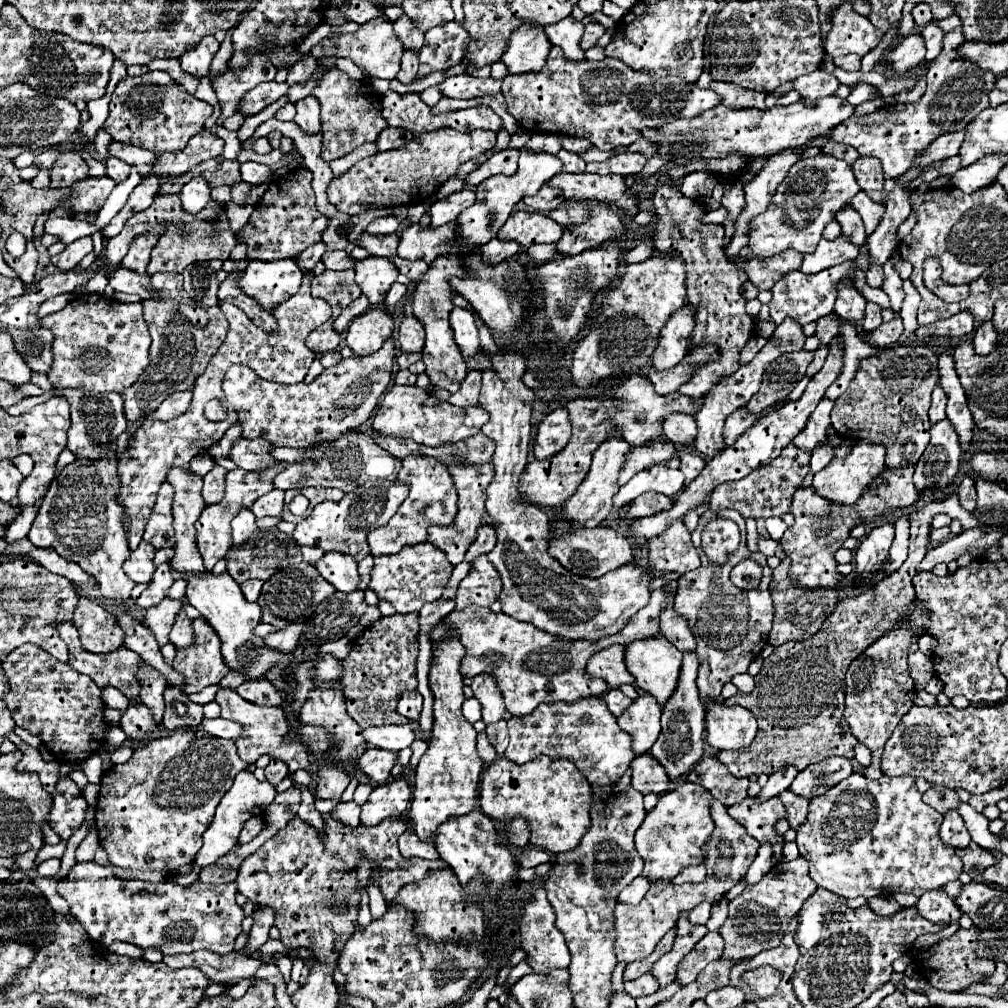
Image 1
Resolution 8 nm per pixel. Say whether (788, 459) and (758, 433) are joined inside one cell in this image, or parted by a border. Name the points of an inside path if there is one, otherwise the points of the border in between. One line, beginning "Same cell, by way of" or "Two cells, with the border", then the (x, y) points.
Two cells, with the border (710, 495), (719, 484), (732, 482), (733, 480), (742, 480), (753, 470), (772, 462), (785, 448), (788, 448), (793, 443)

